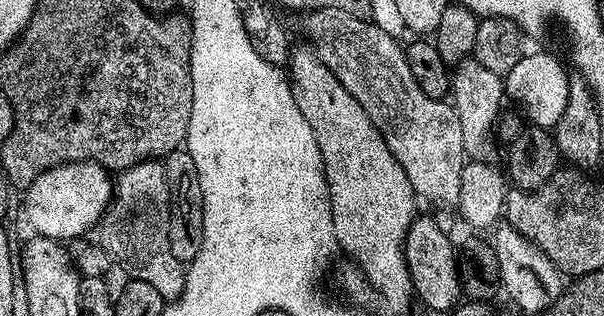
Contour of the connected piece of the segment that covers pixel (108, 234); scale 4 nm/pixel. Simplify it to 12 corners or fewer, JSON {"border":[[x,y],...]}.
{"border":[[159,160],[114,181],[94,237],[165,299],[184,289]]}

